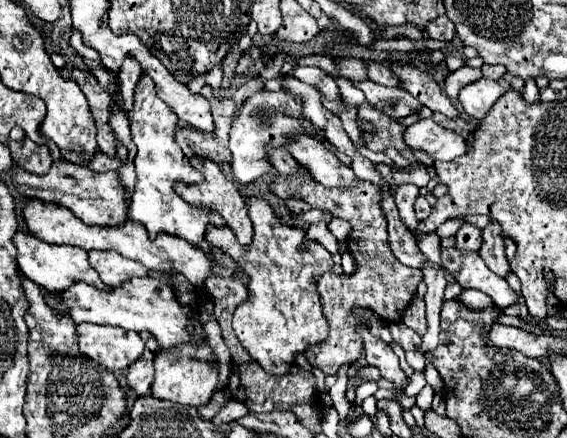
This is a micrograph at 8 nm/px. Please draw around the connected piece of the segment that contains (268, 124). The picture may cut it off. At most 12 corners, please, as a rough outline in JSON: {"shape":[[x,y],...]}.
{"shape":[[285,89],[247,97],[231,125],[233,175],[245,185],[273,171],[269,151],[303,127]]}

